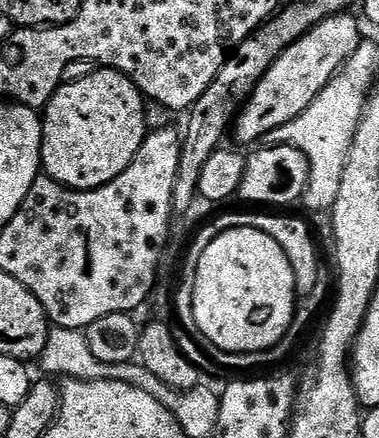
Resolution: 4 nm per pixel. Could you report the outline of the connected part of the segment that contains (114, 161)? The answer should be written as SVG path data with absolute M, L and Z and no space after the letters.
M101 67L94 74L84 76L81 80L70 80L61 84L60 89L50 98L50 102L42 109L44 121L44 137L40 162L43 171L52 180L57 180L67 188L77 188L79 192L89 192L91 188L106 186L138 154L146 135L144 128L145 97L128 76L112 68Z

